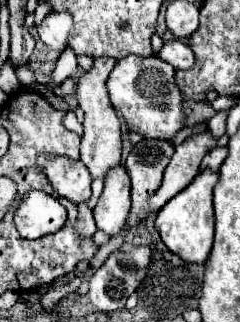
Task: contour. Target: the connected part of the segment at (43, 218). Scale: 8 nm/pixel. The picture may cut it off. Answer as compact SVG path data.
M32 191L22 199L16 217L20 235L26 239L38 239L64 225L66 209L52 195Z

